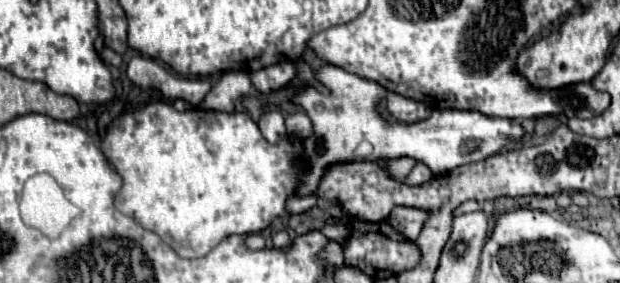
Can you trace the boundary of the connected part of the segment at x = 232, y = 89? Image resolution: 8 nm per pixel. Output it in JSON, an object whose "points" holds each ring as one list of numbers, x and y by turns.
{"points":[[227,71,219,79,219,83,207,93,205,101,201,103,203,109,213,109,213,111,225,111,233,113,235,101,249,93,249,75,245,71]]}

